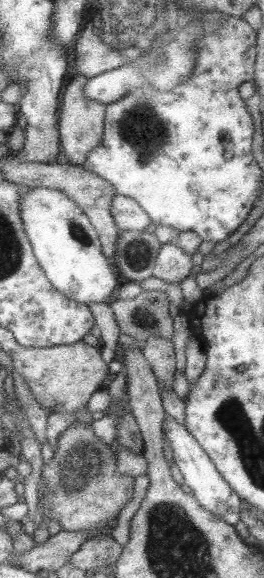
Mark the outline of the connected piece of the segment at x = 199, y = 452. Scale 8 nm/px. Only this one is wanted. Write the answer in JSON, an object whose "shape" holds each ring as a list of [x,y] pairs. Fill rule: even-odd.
{"shape":[[[169,416],[166,421],[166,438],[174,451],[175,461],[186,476],[186,484],[197,495],[201,504],[231,524],[237,524],[241,520],[244,500],[233,490],[232,484],[223,476],[217,463],[205,450],[200,440],[179,420]]]}

